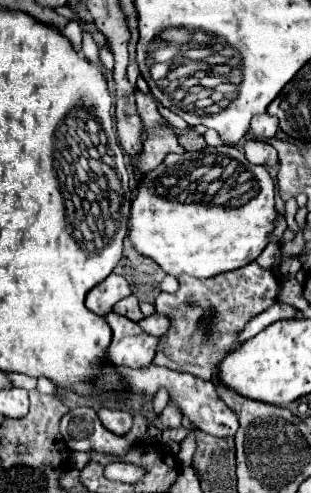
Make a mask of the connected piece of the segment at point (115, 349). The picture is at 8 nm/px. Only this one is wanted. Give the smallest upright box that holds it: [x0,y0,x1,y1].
[104,314,158,368]

